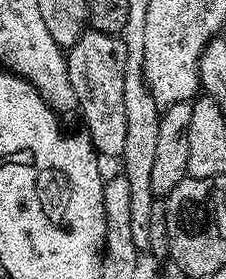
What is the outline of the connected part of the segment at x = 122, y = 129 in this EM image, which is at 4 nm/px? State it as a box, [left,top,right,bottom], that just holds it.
[65,29,127,158]

